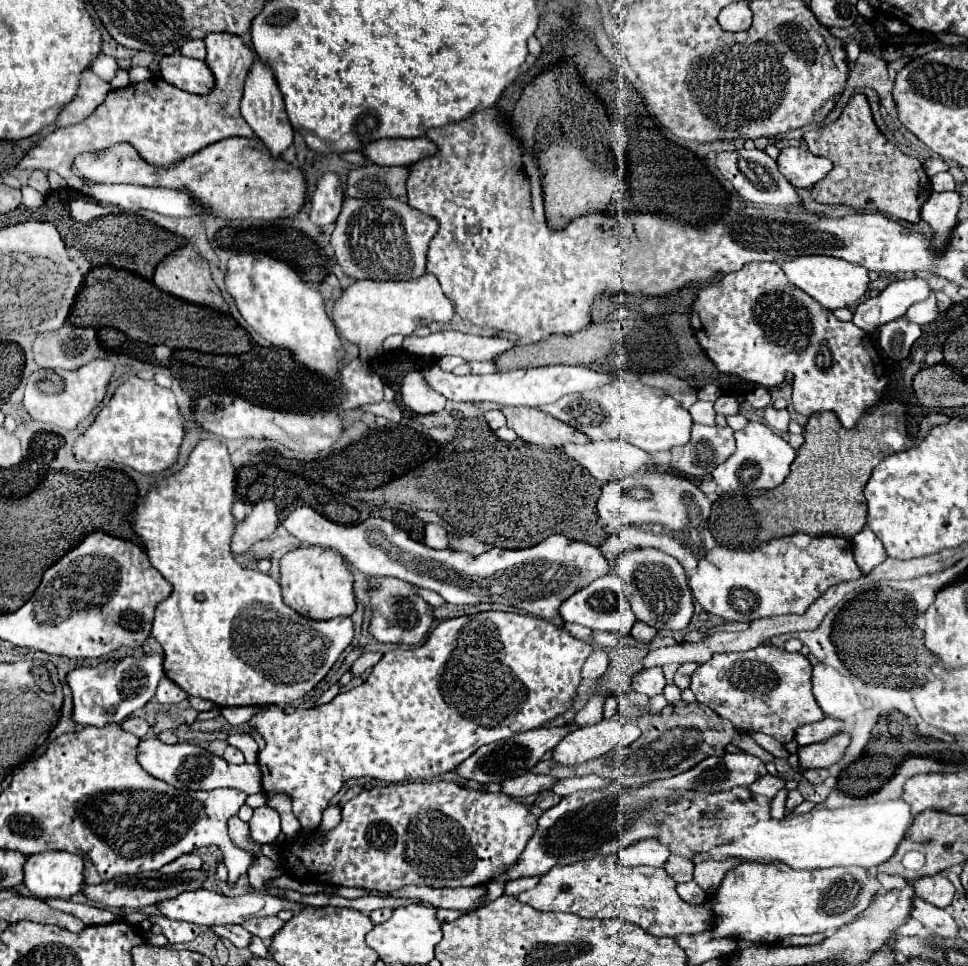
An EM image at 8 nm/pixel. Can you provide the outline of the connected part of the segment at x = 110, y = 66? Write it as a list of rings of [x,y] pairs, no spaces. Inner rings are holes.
[[[103,52],[91,62],[91,70],[93,70],[99,78],[103,78],[103,80],[107,80],[107,82],[115,76],[117,68],[119,68],[117,60],[111,58],[111,56],[107,56],[107,54],[103,54]]]

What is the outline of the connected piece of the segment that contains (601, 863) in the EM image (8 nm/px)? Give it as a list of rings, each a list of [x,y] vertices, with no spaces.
[[[655,838],[635,842],[635,846],[631,844],[613,856],[597,856],[591,860],[575,862],[571,866],[555,866],[537,882],[535,888],[519,894],[519,900],[543,912],[571,912],[583,918],[623,916],[639,924],[653,936],[703,932],[713,924],[711,908],[707,908],[707,902],[689,904],[679,898],[675,890],[675,880],[665,872],[665,868],[653,868],[663,866],[667,858],[669,850],[663,842]]]

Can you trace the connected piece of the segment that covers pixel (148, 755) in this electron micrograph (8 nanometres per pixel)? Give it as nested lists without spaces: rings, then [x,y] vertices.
[[[145,738],[137,746],[137,762],[145,772],[175,788],[187,788],[187,790],[237,788],[245,794],[261,792],[261,772],[257,764],[235,766],[193,744],[163,744],[159,738]]]

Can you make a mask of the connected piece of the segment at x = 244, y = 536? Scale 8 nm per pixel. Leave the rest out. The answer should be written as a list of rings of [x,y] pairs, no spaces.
[[[261,500],[253,506],[253,512],[249,518],[237,524],[237,532],[233,536],[231,550],[233,554],[243,554],[247,552],[255,542],[271,536],[279,528],[279,518],[277,518],[277,506],[273,500]]]

